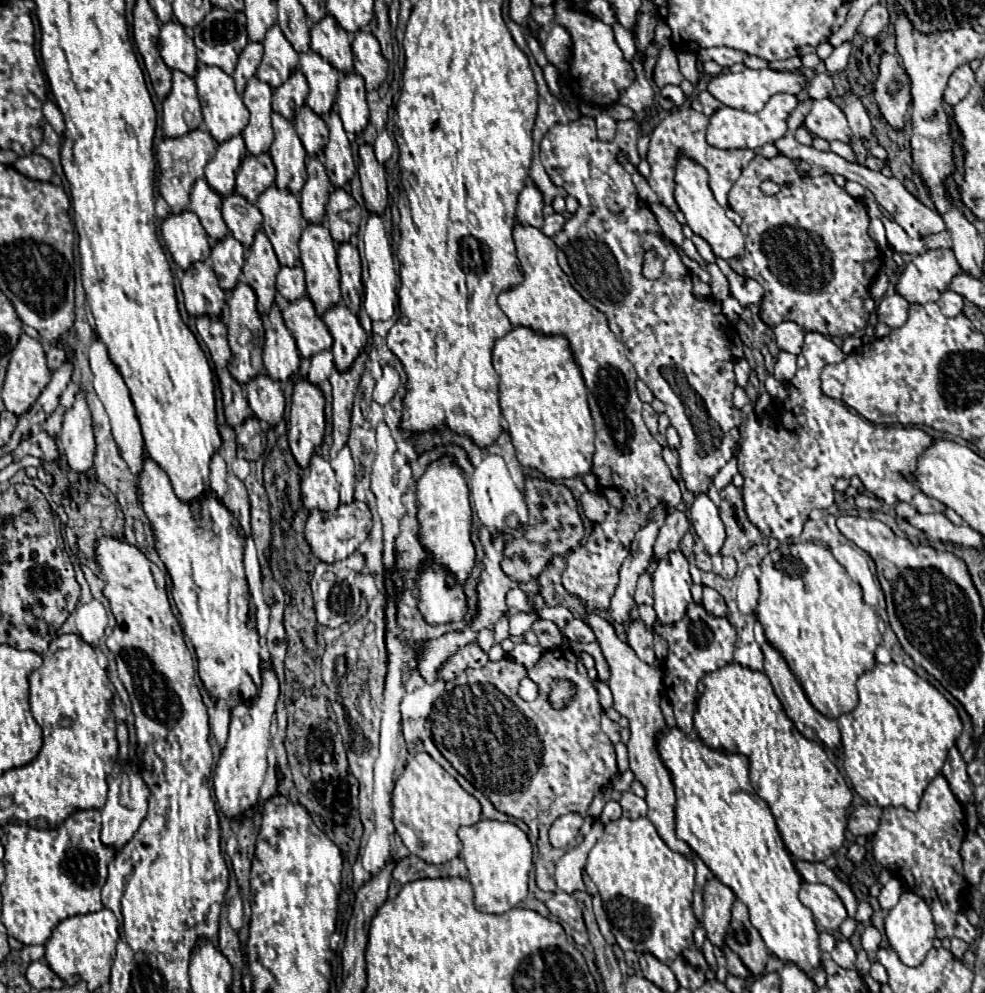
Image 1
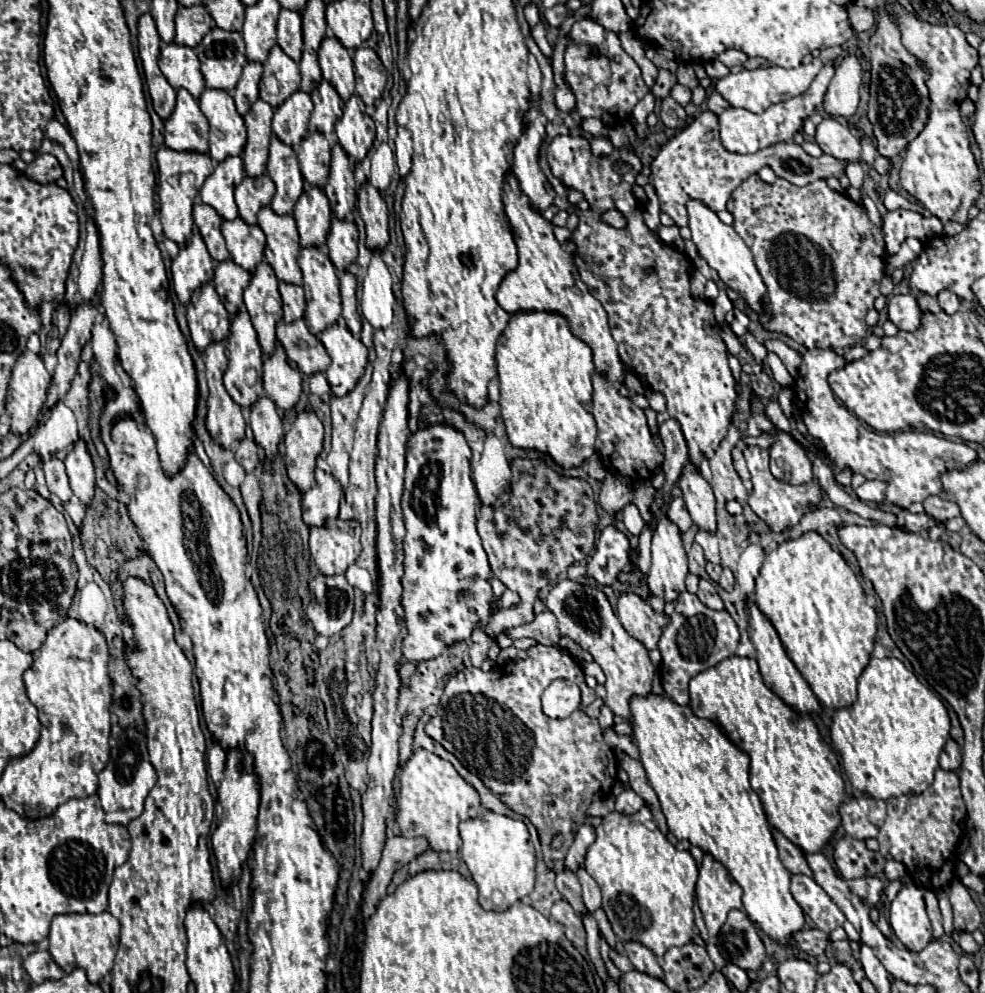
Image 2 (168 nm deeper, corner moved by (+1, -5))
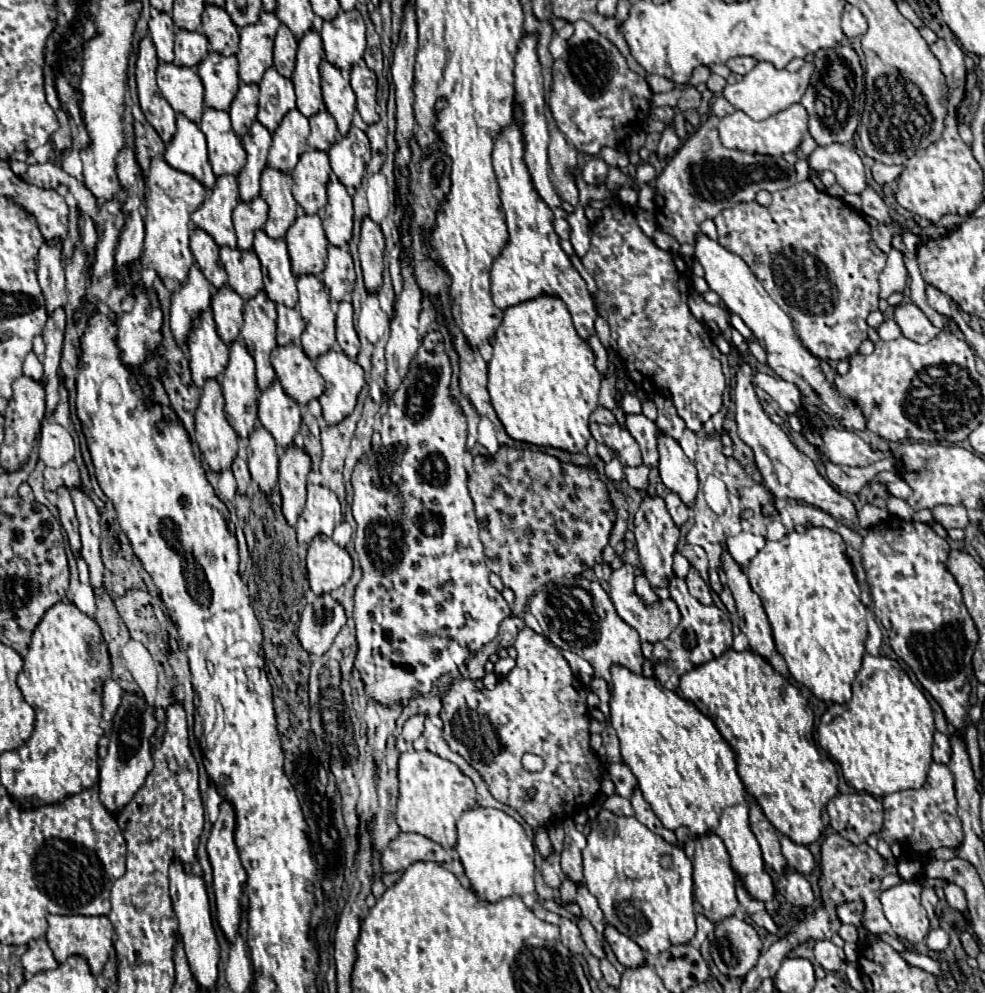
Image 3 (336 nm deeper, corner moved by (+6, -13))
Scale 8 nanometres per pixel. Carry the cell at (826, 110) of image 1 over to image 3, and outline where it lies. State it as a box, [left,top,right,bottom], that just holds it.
[807,146,867,194]

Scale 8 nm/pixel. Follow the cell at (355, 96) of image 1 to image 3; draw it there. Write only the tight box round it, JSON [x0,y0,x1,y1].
[329,126,371,188]

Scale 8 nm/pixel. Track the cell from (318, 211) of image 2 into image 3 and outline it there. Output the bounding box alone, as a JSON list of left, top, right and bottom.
[285,210,329,276]

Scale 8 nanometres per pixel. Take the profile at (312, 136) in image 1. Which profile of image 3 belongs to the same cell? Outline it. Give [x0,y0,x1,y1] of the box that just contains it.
[293,150,331,214]

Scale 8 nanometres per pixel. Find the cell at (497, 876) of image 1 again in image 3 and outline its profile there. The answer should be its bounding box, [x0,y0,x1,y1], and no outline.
[455,806,535,902]

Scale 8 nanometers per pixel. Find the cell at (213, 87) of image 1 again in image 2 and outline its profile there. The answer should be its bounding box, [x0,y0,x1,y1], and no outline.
[198,88,246,162]

